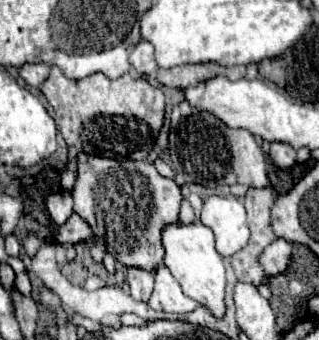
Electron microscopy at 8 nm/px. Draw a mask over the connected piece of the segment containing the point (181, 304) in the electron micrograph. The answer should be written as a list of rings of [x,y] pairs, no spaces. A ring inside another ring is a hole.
[[[158,267],[156,271],[156,285],[154,285],[154,293],[150,297],[148,303],[152,309],[156,311],[166,311],[166,313],[190,313],[198,307],[198,303],[194,303],[194,299],[186,297],[178,285],[178,281],[170,275],[170,271],[166,271],[166,267]]]

